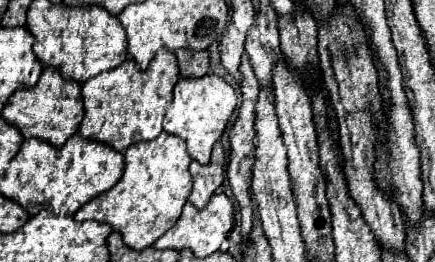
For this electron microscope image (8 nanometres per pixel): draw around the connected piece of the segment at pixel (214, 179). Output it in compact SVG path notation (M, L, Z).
M220 143L214 145L212 149L212 159L208 165L200 165L198 161L192 161L190 163L190 173L194 177L194 187L192 187L192 193L188 197L188 201L192 205L196 205L198 209L206 207L212 193L222 185L224 181L224 173L226 173L226 153L224 153L224 147Z

